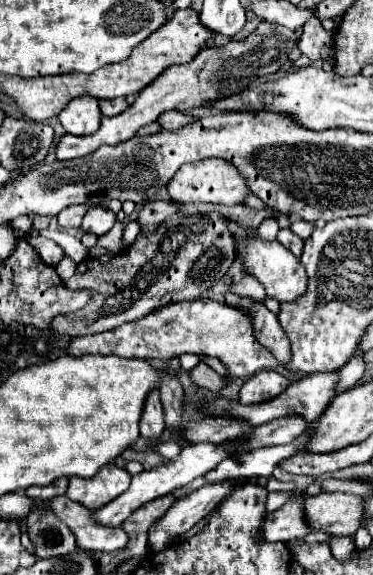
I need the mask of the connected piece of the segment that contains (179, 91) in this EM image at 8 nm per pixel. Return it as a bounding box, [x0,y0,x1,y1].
[57,21,295,159]

